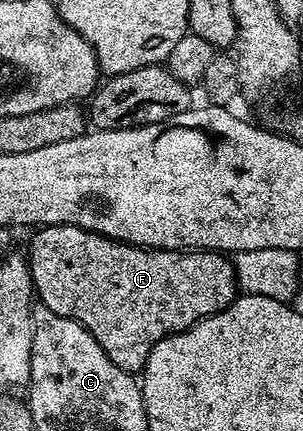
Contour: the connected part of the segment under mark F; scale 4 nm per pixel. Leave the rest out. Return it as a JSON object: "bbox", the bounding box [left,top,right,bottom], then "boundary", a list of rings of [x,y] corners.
{"bbox":[28,226,240,375],"boundary":[[[43,226],[35,229],[33,234],[34,239],[30,242],[30,250],[28,249],[28,261],[37,301],[45,309],[80,323],[96,340],[96,344],[100,344],[100,348],[104,348],[108,360],[112,360],[112,364],[116,364],[116,368],[127,370],[132,375],[137,375],[146,367],[148,356],[157,342],[164,340],[170,334],[179,334],[181,330],[187,330],[189,326],[196,325],[199,320],[206,318],[209,314],[220,313],[224,307],[229,306],[234,301],[240,290],[234,275],[233,261],[222,252],[213,250],[156,250],[141,246],[131,246],[129,242],[118,242],[114,238],[106,238],[102,234],[94,234],[91,230],[85,230],[79,226]]]}

